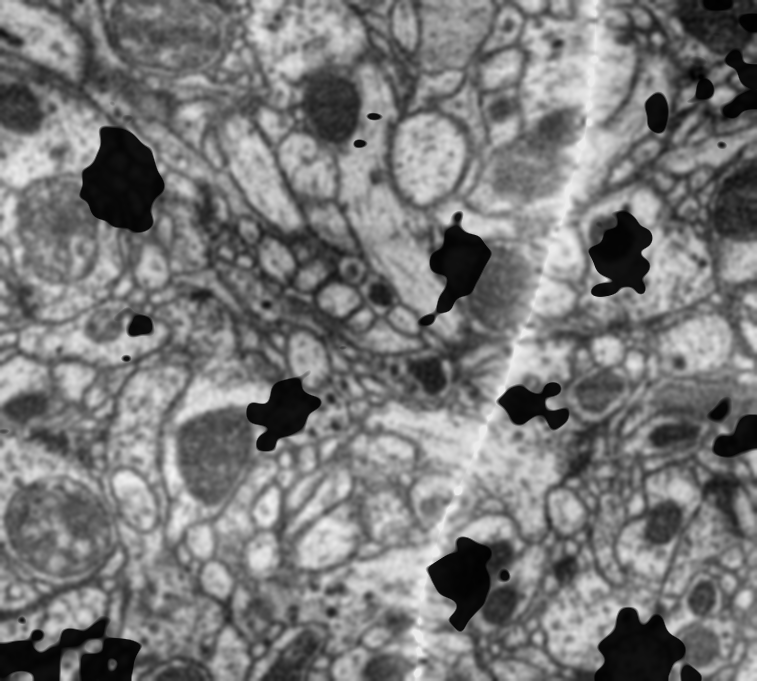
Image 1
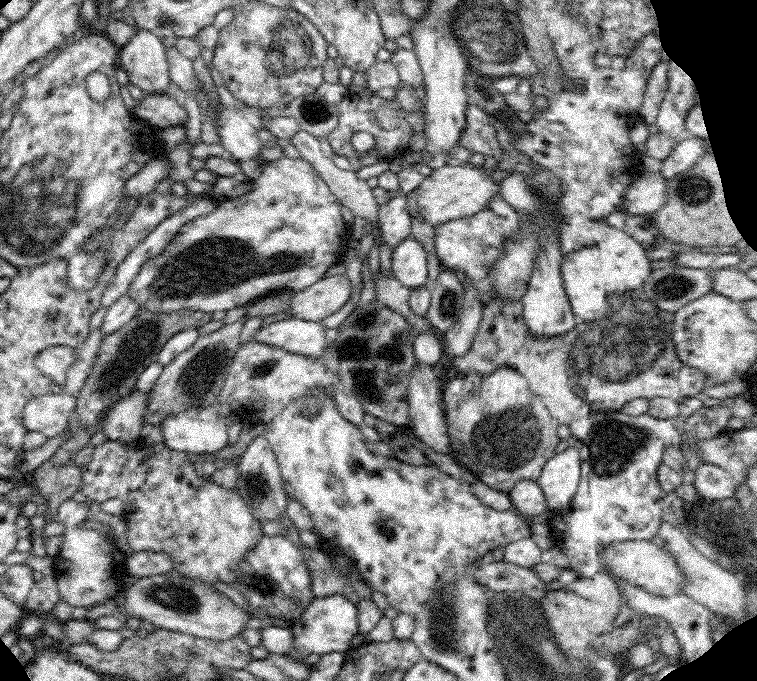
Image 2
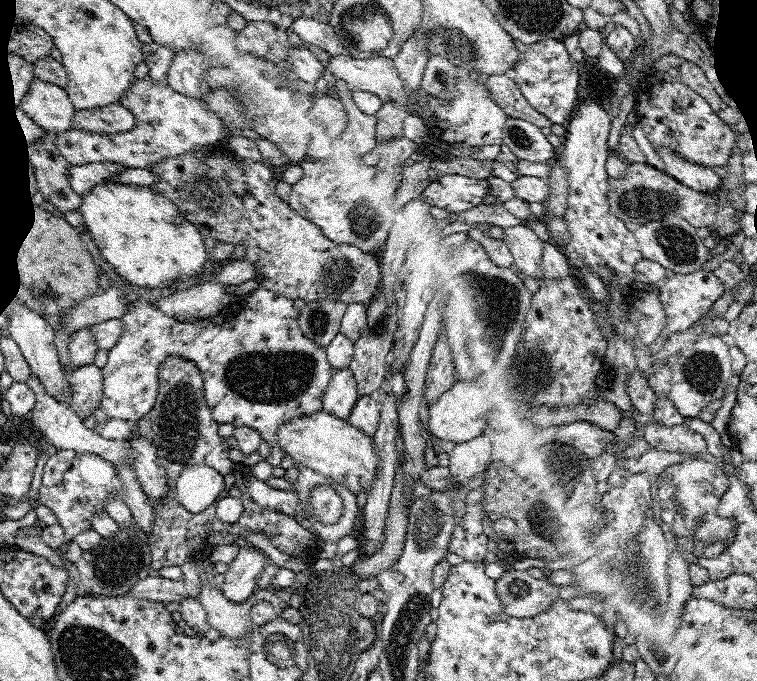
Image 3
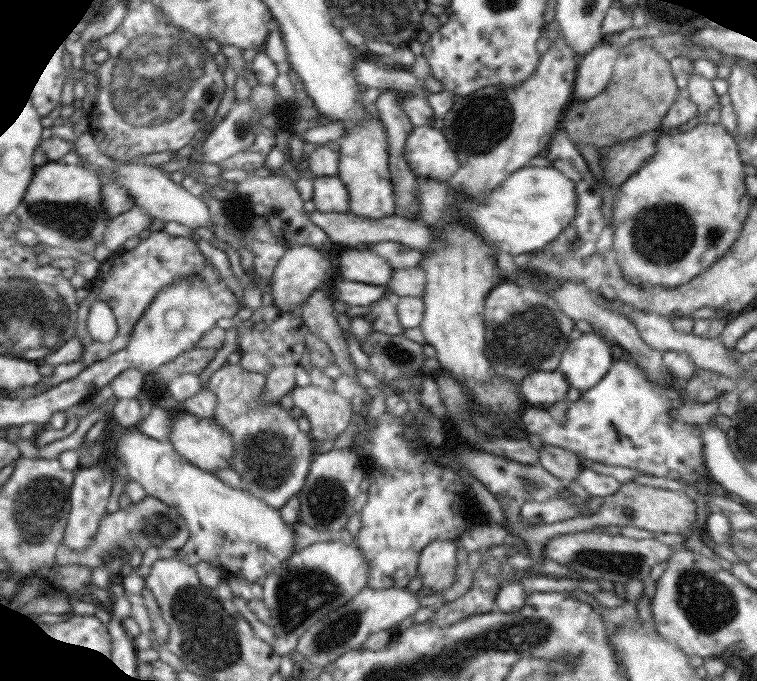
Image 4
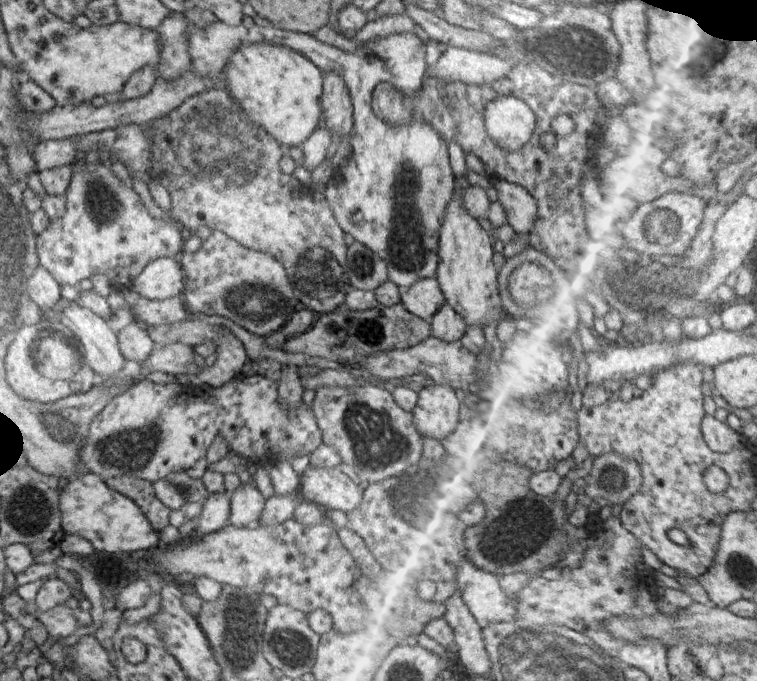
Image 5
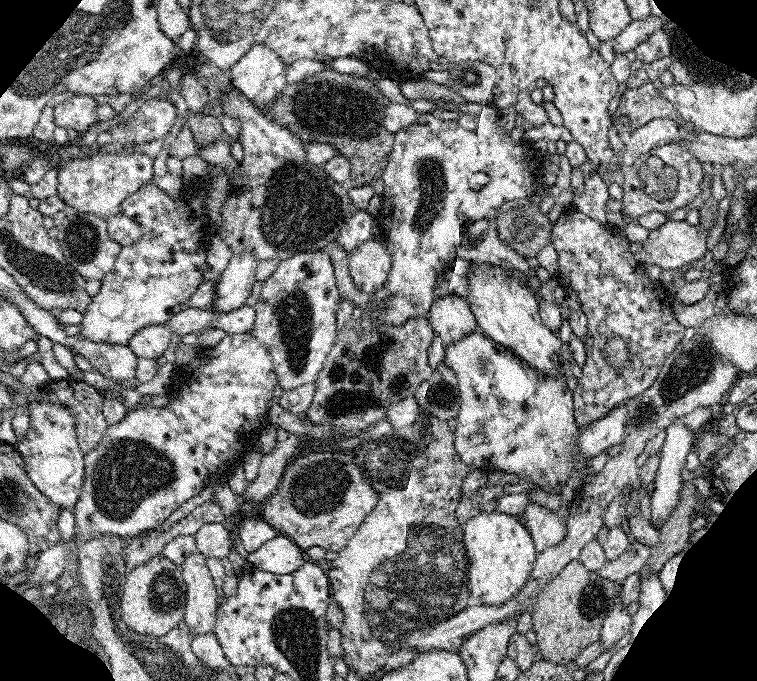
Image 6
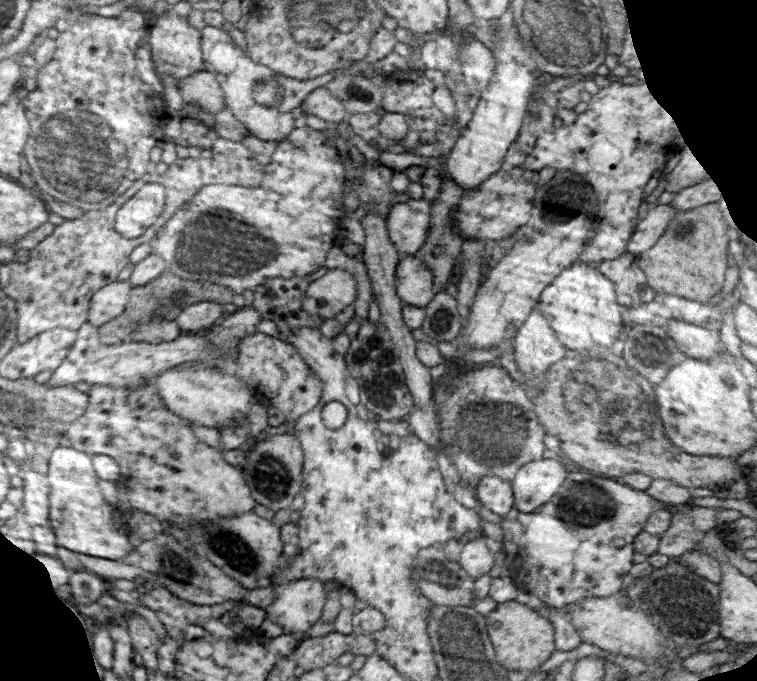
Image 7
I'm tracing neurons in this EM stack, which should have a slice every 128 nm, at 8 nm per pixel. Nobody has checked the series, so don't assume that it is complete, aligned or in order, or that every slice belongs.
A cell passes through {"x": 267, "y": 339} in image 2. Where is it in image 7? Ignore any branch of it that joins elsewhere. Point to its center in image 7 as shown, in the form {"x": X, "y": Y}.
{"x": 370, "y": 522}

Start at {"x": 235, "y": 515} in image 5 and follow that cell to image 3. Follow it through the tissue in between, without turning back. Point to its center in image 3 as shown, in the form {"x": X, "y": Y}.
{"x": 531, "y": 189}

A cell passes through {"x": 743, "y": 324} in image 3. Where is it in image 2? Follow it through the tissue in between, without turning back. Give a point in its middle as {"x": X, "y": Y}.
{"x": 17, "y": 582}

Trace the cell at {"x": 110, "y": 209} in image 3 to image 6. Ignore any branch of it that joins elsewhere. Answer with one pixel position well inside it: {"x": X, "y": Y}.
{"x": 502, "y": 557}

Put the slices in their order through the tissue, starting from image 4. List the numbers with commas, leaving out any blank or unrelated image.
4, 1, 7, 2, 6, 5, 3

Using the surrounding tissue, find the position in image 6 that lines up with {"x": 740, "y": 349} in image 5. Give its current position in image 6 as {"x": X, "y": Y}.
{"x": 630, "y": 28}

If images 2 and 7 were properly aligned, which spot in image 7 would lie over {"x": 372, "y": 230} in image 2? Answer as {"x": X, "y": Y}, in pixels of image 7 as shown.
{"x": 377, "y": 241}

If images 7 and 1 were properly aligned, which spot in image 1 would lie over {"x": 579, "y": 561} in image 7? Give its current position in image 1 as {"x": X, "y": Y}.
{"x": 665, "y": 262}

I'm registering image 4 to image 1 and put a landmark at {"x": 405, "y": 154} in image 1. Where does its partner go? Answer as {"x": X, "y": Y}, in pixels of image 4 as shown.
{"x": 525, "y": 197}

